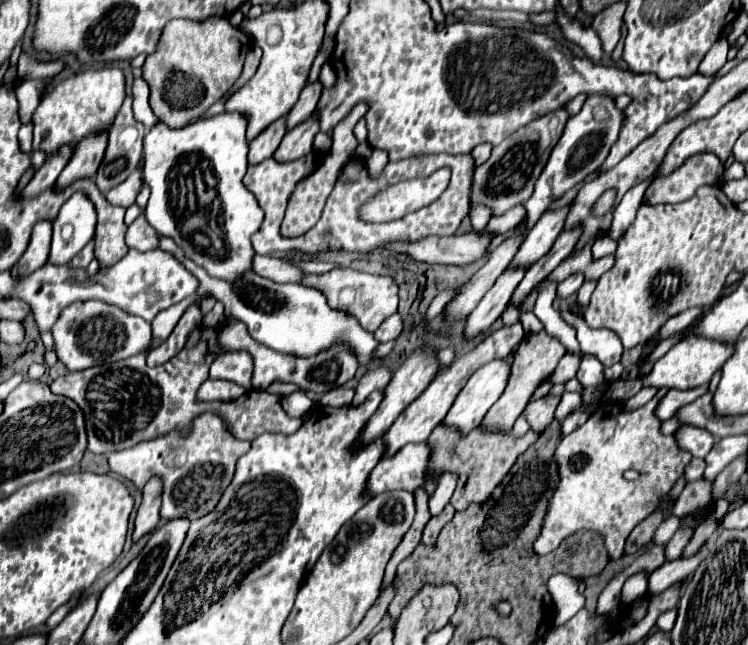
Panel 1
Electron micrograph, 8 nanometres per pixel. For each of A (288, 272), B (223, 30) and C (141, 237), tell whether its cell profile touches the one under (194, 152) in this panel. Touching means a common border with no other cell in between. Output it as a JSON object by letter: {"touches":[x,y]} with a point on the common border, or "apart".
{"A":{"touches":[251,262]},"B":{"touches":[170,126]},"C":{"touches":[150,224]}}

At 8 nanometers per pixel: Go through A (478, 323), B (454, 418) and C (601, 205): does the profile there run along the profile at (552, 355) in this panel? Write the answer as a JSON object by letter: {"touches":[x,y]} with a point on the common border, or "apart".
{"A":"apart","B":{"touches":[498,398]},"C":"apart"}

